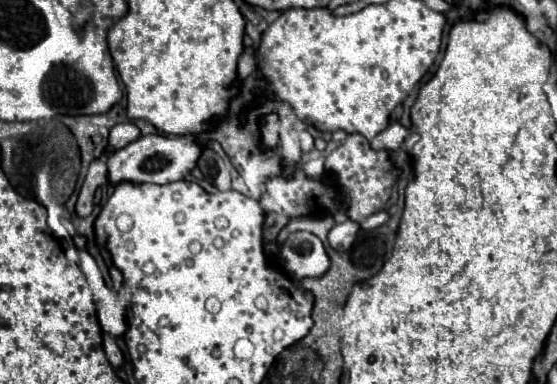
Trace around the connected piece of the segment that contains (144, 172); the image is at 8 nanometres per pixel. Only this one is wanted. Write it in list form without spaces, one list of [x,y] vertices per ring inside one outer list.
[[[165,134],[139,136],[137,140],[129,142],[125,148],[121,148],[109,158],[109,180],[115,184],[121,180],[153,182],[153,184],[175,182],[181,180],[197,166],[199,156],[201,156],[201,144],[197,140],[185,140],[185,138],[165,136]]]

